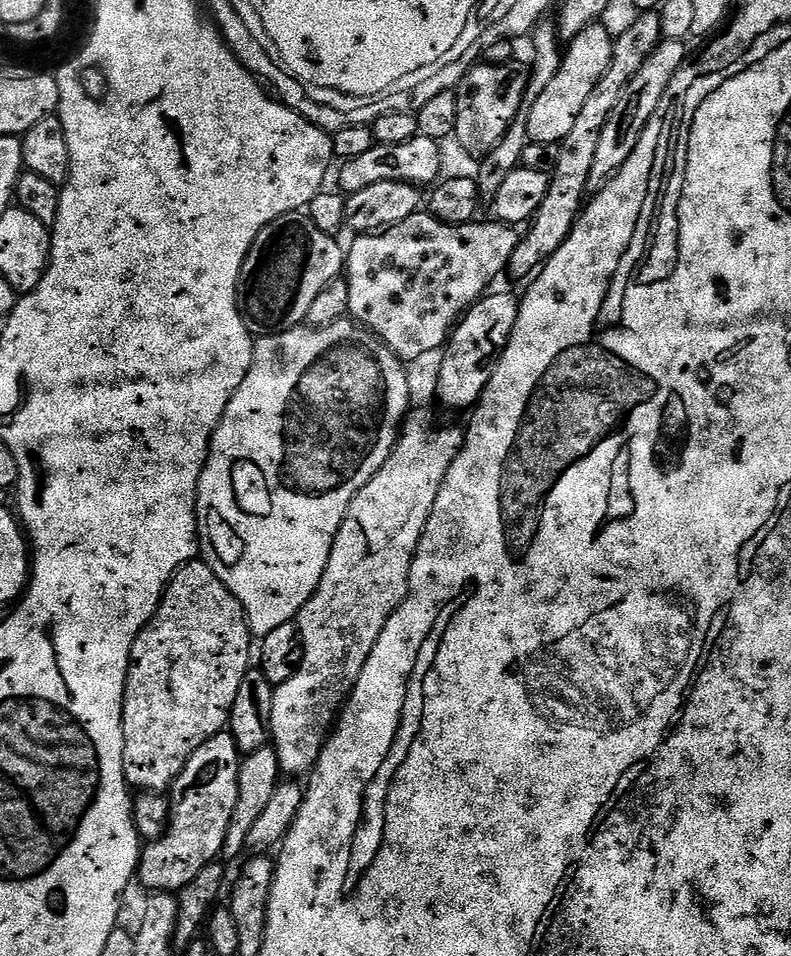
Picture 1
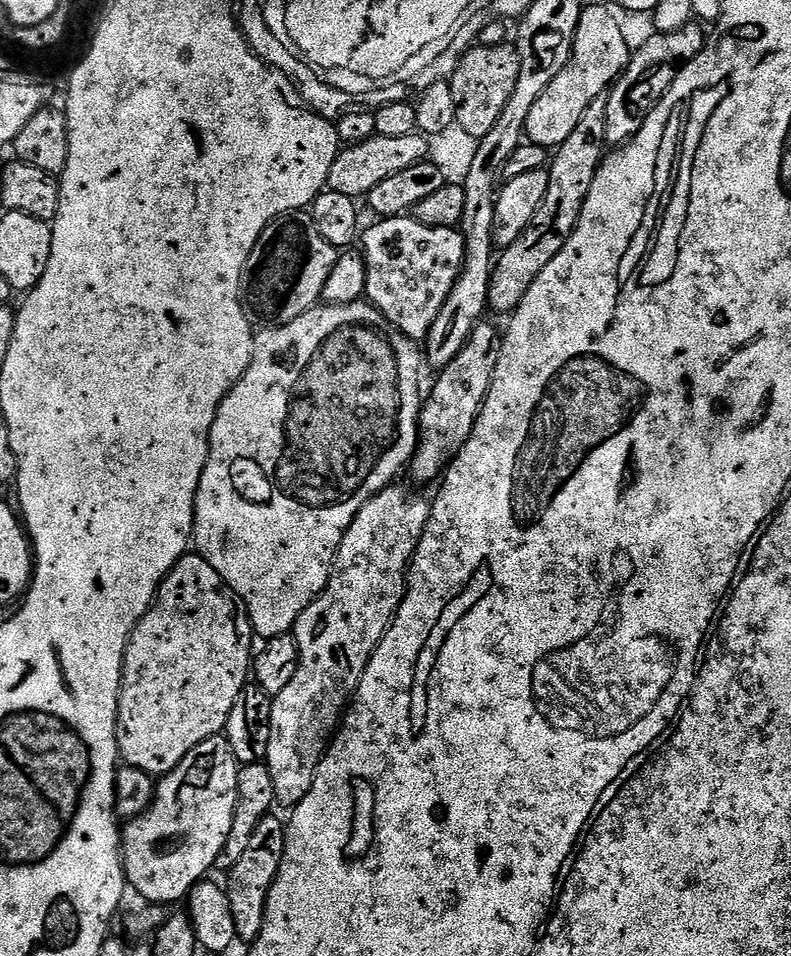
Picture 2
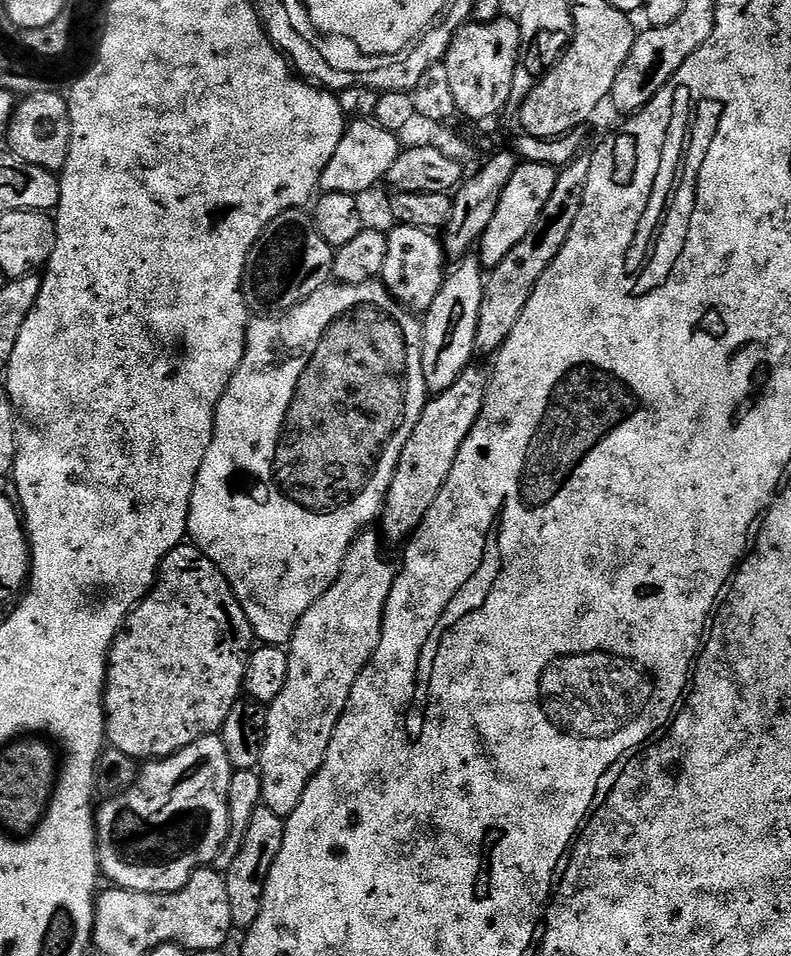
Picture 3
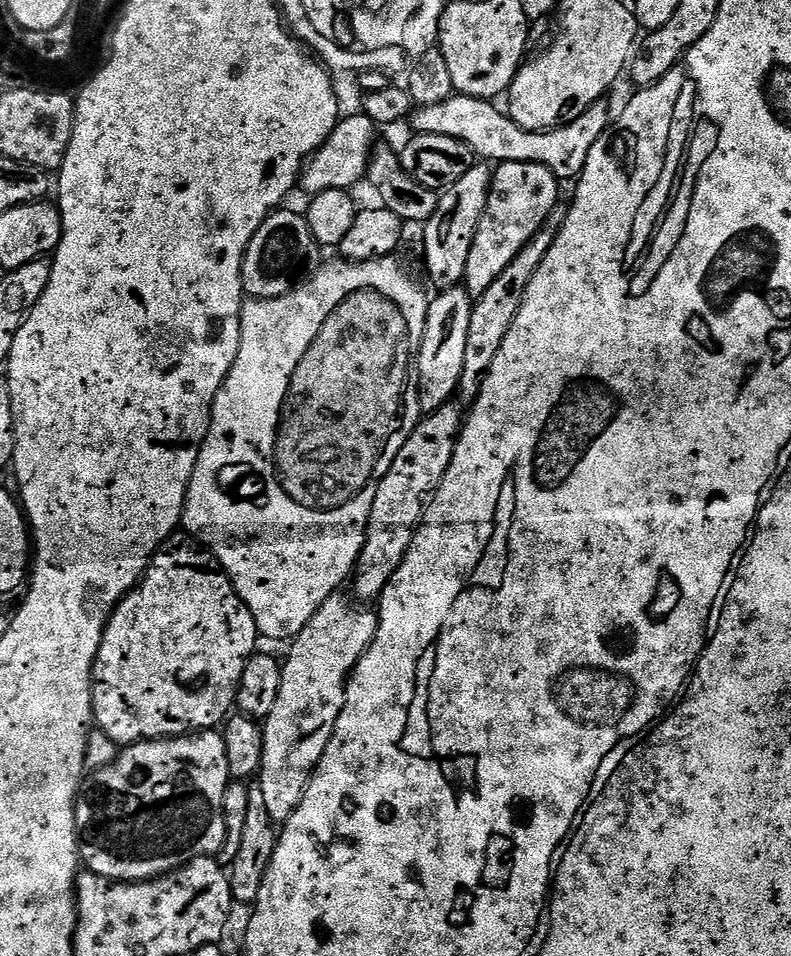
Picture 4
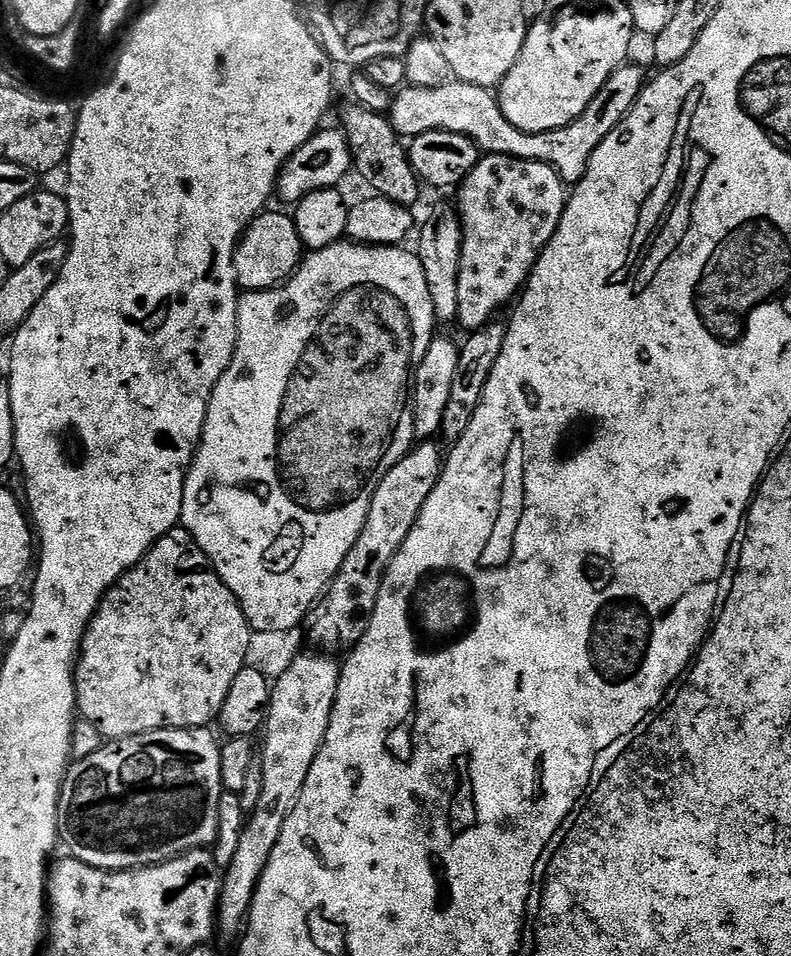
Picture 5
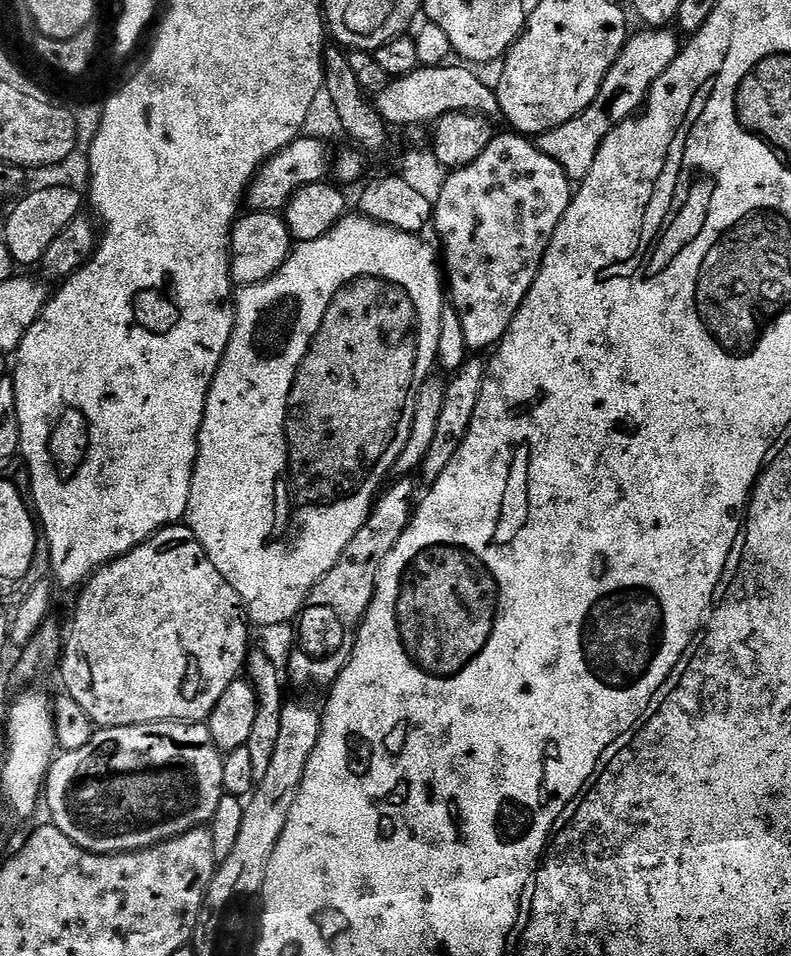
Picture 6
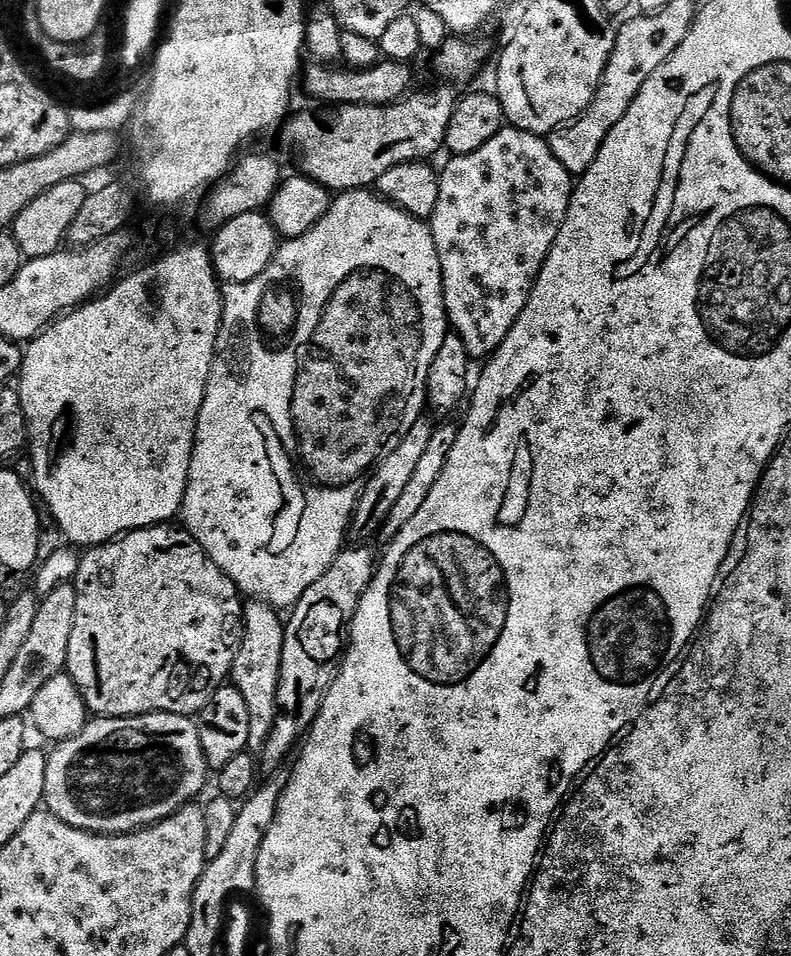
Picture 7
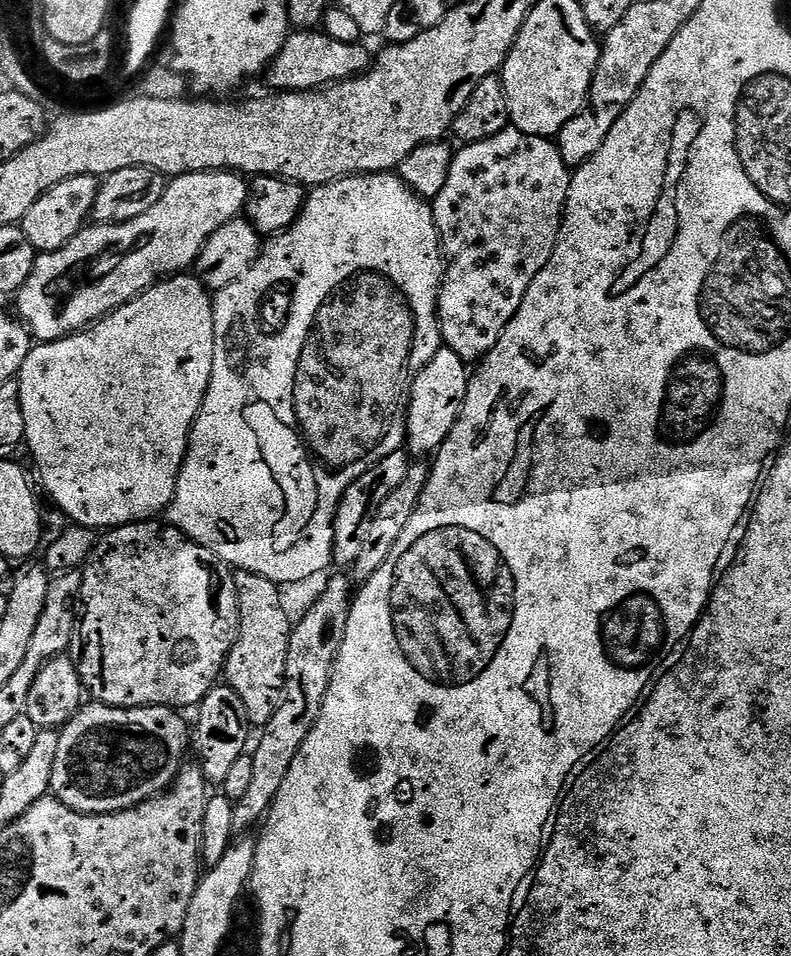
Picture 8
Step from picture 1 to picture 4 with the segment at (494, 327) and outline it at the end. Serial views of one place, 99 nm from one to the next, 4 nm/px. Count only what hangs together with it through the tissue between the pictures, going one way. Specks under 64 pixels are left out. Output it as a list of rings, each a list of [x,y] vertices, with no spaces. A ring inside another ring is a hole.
[[[449,402],[442,405],[437,412],[425,415],[410,434],[410,438],[406,438],[402,450],[398,450],[390,470],[382,478],[378,494],[374,494],[374,506],[368,519],[362,554],[356,563],[354,584],[356,580],[357,601],[379,601],[390,578],[394,578],[394,570],[402,566],[406,550],[424,518],[424,509],[428,507],[428,501],[436,495],[454,458],[456,440],[462,427],[462,412],[460,416],[459,410],[461,411],[455,403]]]

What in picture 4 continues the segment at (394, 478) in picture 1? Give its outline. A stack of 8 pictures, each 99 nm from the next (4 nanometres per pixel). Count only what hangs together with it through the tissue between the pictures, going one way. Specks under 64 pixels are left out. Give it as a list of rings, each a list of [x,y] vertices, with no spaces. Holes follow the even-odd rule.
[[[344,594],[326,598],[314,618],[291,641],[288,657],[283,657],[278,699],[262,722],[264,745],[258,773],[262,802],[266,802],[266,814],[274,822],[288,820],[302,802],[308,779],[330,742],[338,714],[342,714],[348,678],[376,637],[377,613],[367,612],[367,607],[349,600]]]

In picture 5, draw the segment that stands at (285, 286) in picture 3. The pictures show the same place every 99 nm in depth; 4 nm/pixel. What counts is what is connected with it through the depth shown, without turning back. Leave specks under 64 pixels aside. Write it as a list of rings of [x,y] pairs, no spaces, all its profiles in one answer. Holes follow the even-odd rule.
[[[265,210],[248,225],[244,235],[236,245],[236,282],[241,289],[261,292],[267,288],[277,288],[289,280],[300,267],[306,255],[302,238],[298,238],[295,219],[284,212]]]

